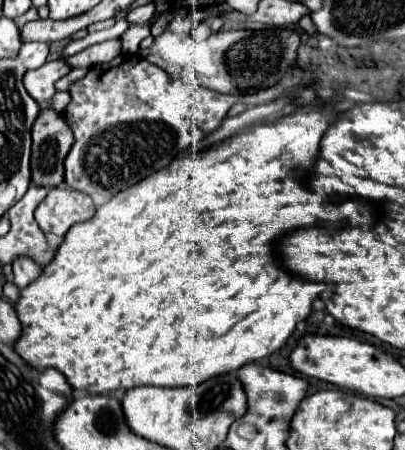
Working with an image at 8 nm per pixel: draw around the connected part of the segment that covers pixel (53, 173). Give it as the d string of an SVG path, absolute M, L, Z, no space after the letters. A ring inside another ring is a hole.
M39 111L33 123L31 175L41 187L57 187L63 183L63 161L73 145L73 133L65 119L55 111Z

